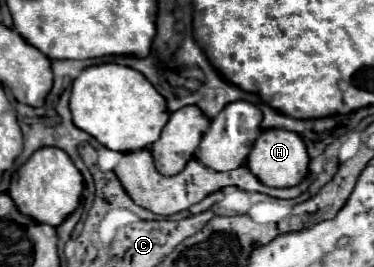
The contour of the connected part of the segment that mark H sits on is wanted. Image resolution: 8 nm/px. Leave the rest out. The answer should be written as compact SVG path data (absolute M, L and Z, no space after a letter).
M266 129L260 133L250 151L248 169L268 187L294 187L308 175L308 161L310 157L306 153L306 145L298 133L284 129Z

